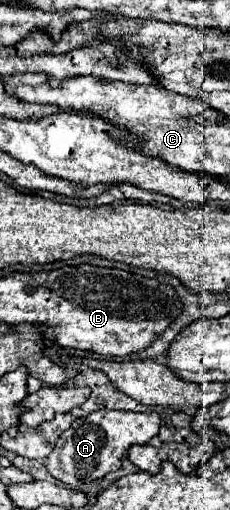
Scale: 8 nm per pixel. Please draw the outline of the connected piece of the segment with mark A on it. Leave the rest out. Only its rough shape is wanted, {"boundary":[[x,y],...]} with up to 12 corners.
{"boundary":[[98,409],[56,441],[46,471],[78,487],[158,435],[158,413]]}

